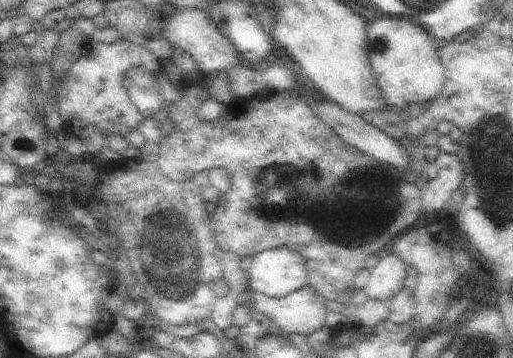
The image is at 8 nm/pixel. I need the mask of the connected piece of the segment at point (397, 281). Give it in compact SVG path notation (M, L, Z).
M389 250L384 252L380 261L372 267L368 285L366 289L363 289L367 299L372 299L372 301L394 299L404 287L408 269L404 259L400 259Z

